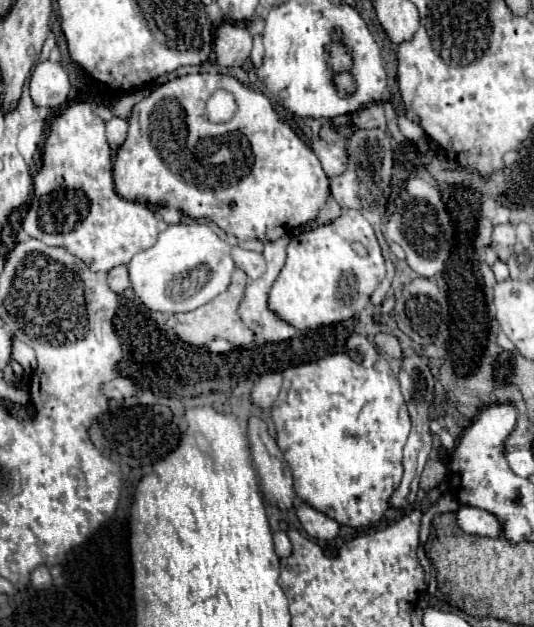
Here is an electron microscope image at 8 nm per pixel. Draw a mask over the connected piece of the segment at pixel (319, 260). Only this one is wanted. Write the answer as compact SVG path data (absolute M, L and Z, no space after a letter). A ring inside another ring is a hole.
M346 209L340 219L306 231L290 241L286 265L270 289L268 307L282 321L303 333L320 325L352 319L368 305L374 287L384 279L384 275L384 257L372 225L360 211ZM352 241L360 241L368 249L368 255L356 255L350 245Z

